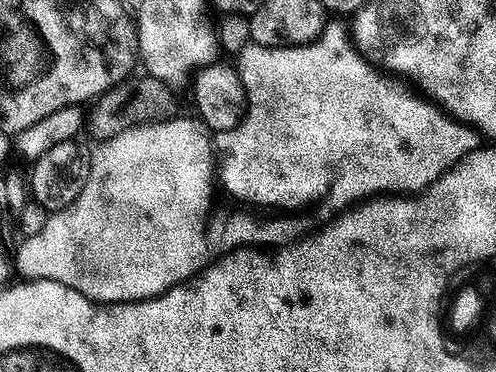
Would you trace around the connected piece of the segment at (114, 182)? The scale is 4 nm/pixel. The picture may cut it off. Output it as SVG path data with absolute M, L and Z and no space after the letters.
M326 21L317 39L302 46L245 46L236 55L235 69L245 89L247 109L237 125L229 130L212 131L196 117L174 116L166 122L147 122L144 126L127 128L127 132L119 132L119 136L98 141L89 155L89 175L87 184L83 184L83 192L79 192L67 208L50 213L43 229L35 232L35 236L20 239L16 272L18 270L25 280L55 280L67 284L67 288L75 288L92 302L142 302L144 298L154 298L172 286L188 282L193 275L200 274L230 250L272 248L296 242L374 196L416 196L436 178L447 173L456 162L461 162L463 156L477 149L479 134L474 127L458 120L428 97L420 98L408 81L382 72L374 63L368 62L354 46L350 27L341 22L344 21Z

